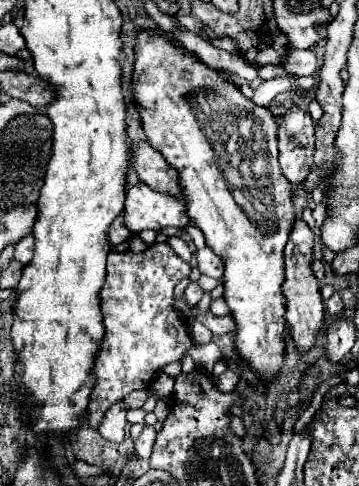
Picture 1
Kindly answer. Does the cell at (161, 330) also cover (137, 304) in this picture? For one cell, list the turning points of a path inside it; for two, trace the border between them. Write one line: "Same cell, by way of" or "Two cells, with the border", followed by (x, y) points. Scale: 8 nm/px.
Same cell, by way of (138, 319)

